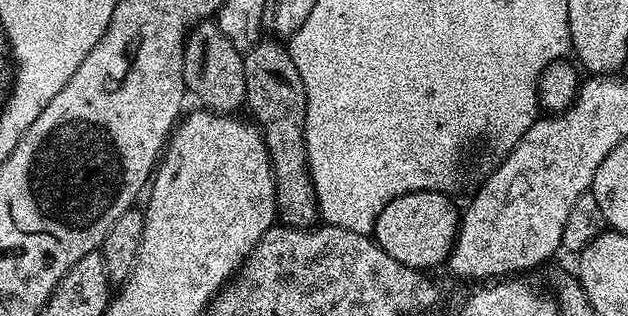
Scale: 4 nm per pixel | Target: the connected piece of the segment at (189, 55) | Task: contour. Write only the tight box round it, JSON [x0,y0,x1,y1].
[183,21,247,112]

